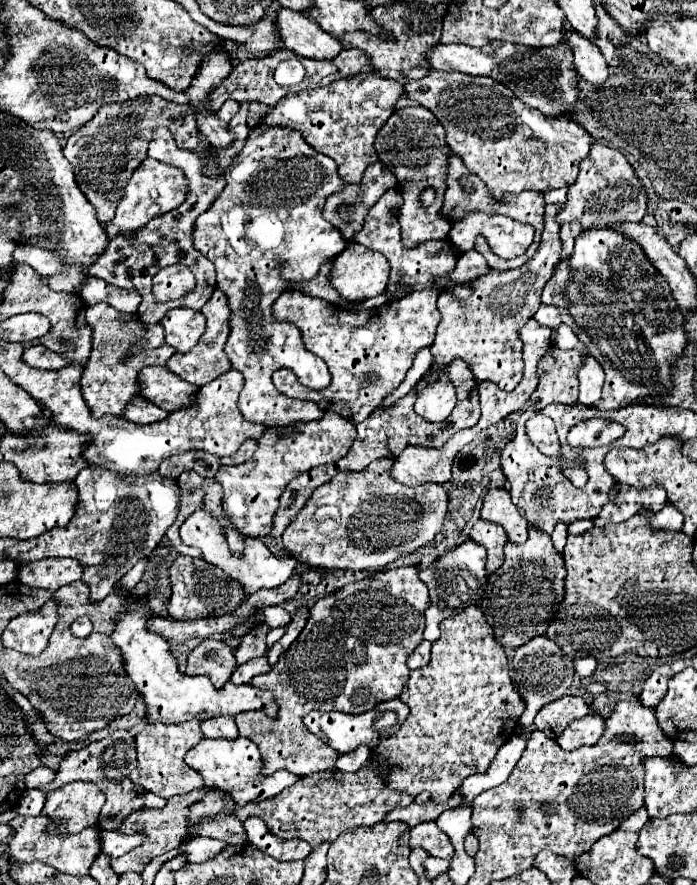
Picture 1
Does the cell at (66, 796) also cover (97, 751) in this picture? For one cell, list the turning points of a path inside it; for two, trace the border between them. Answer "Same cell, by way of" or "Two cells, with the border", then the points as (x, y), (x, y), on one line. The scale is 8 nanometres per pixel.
Two cells, with the border (52, 790), (57, 790), (75, 781), (97, 784), (105, 796), (105, 804), (102, 806), (97, 823)

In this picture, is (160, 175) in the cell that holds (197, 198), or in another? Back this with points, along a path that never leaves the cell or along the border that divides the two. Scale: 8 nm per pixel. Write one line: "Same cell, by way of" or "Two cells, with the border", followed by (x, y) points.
Two cells, with the border (168, 213), (170, 210), (175, 210), (180, 206), (187, 196), (188, 185), (185, 181), (184, 173), (176, 167), (168, 166), (155, 158), (148, 157)

